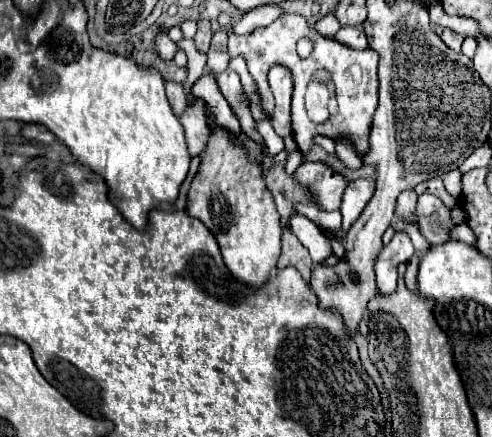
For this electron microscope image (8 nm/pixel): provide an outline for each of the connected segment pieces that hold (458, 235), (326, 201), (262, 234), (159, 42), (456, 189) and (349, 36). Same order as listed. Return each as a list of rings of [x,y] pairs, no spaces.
[[[461,223],[460,225],[457,225],[451,229],[450,238],[465,242],[471,246],[474,246],[476,243],[476,237],[474,236],[471,228],[466,223]]]
[[[310,162],[300,164],[292,174],[292,180],[298,188],[308,188],[312,202],[326,212],[340,208],[340,196],[346,188],[346,180],[334,174],[328,166]]]
[[[212,132],[200,158],[202,166],[192,180],[186,212],[212,232],[230,274],[250,288],[260,288],[270,278],[272,268],[276,268],[282,236],[280,216],[272,194],[264,184],[262,168],[260,164],[250,162],[244,150],[228,142],[222,132]]]
[[[160,30],[160,32],[156,34],[156,38],[154,38],[152,44],[154,44],[156,56],[162,58],[164,62],[170,62],[170,60],[174,58],[174,54],[176,54],[176,44],[170,40],[168,30]]]
[[[452,170],[450,174],[444,174],[444,176],[442,176],[446,192],[448,192],[450,196],[454,196],[454,198],[460,196],[460,178],[462,178],[462,174],[460,174],[458,170]]]
[[[340,30],[336,34],[336,40],[342,44],[348,44],[352,48],[360,48],[360,50],[368,48],[368,42],[366,42],[366,36],[362,30]]]

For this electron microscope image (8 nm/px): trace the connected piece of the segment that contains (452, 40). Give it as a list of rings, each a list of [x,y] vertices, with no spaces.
[[[438,26],[438,28],[436,28],[436,34],[442,38],[442,42],[444,42],[448,48],[452,48],[454,52],[458,52],[458,50],[460,50],[460,44],[462,44],[464,36],[456,34],[456,32],[454,32],[454,30],[450,30],[450,28],[442,28],[442,26]]]

